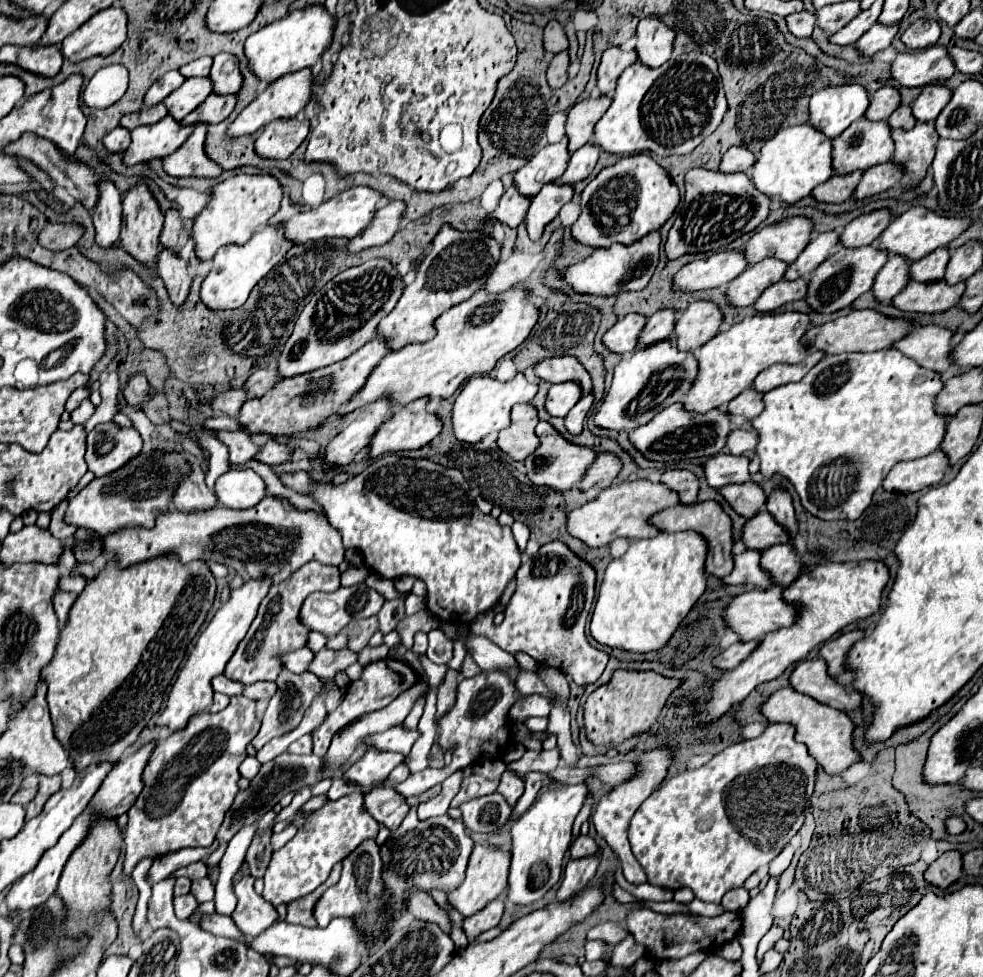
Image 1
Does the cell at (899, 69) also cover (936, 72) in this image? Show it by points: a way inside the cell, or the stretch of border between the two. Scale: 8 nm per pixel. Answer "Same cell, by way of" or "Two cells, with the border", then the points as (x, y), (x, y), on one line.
Same cell, by way of (934, 74)

